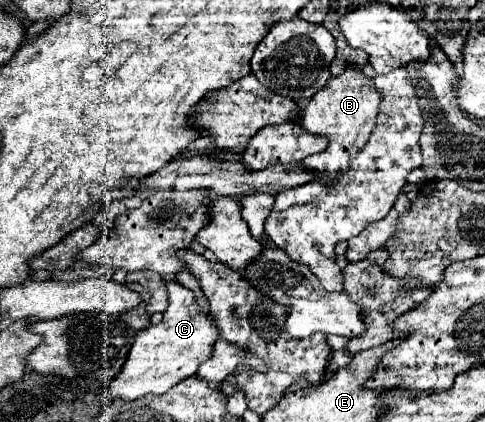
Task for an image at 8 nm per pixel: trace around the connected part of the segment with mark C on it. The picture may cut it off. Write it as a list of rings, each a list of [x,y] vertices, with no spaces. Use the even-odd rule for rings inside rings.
[[[168,280],[166,290],[168,308],[164,312],[164,320],[158,326],[148,326],[136,332],[124,368],[120,368],[120,372],[108,382],[108,394],[112,398],[136,400],[150,392],[164,394],[180,380],[194,376],[202,360],[210,356],[212,344],[218,340],[218,328],[208,310],[198,306],[192,290],[184,288],[176,280]]]

